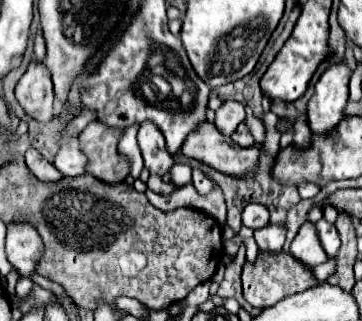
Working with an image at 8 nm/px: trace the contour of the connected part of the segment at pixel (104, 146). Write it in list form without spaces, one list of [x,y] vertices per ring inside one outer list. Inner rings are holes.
[[[91,122],[79,136],[79,148],[87,156],[85,174],[103,180],[105,184],[123,182],[129,174],[129,162],[119,156],[117,142],[121,132],[101,122]]]

